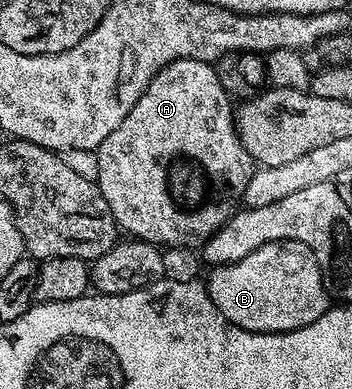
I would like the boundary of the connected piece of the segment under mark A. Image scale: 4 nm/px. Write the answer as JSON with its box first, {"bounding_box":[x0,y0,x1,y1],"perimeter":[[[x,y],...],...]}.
{"bounding_box":[97,60,253,248],"perimeter":[[[175,60],[171,64],[166,64],[161,71],[149,82],[149,86],[137,98],[133,110],[125,114],[125,122],[101,142],[97,149],[97,166],[99,167],[98,186],[105,202],[109,202],[109,210],[113,210],[113,218],[120,229],[127,231],[128,237],[137,240],[148,240],[150,244],[166,246],[168,248],[189,248],[192,246],[202,246],[202,244],[213,235],[230,216],[235,215],[243,199],[243,191],[249,182],[253,171],[253,161],[251,155],[245,150],[245,146],[239,140],[239,131],[235,128],[235,113],[232,97],[217,82],[214,63],[206,64],[200,60]]]}

